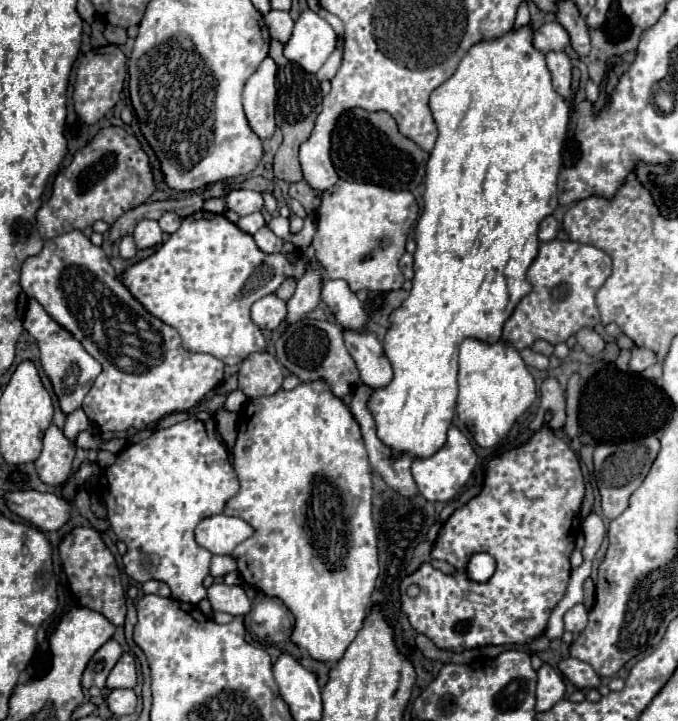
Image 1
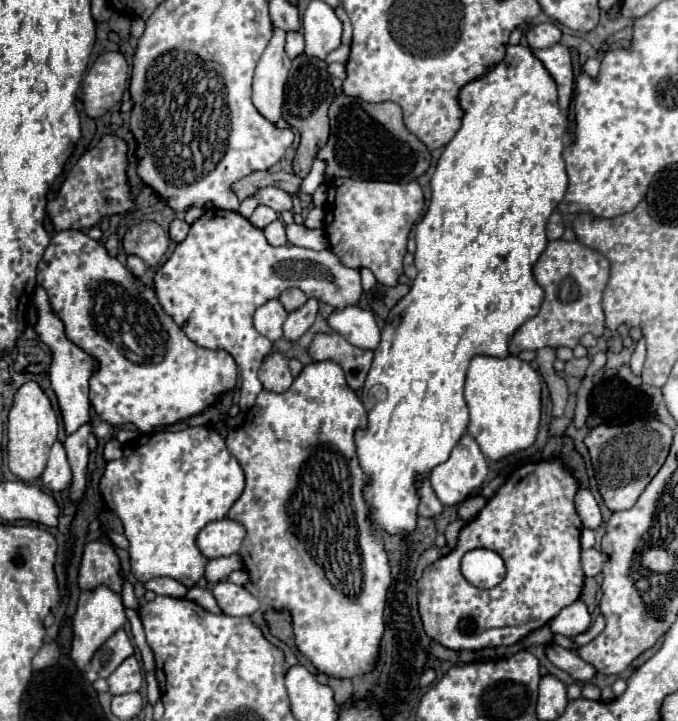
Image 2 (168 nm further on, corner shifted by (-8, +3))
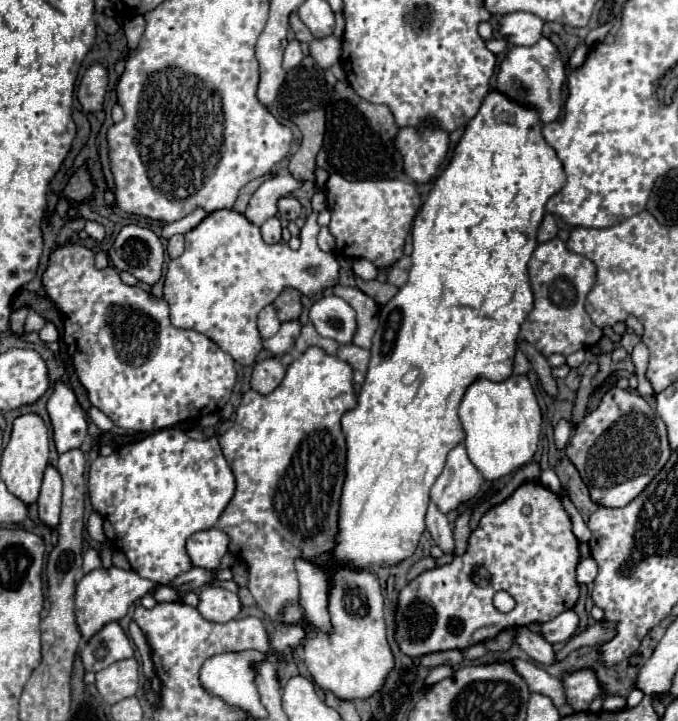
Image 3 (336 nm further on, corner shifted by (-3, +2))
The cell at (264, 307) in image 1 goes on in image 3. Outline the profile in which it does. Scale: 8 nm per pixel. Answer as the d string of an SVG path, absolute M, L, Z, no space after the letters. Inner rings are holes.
M271 304L259 312L257 326L259 326L261 338L271 338L273 334L277 334L281 322L279 322L279 318L277 318L277 314L275 314L275 308L273 308Z

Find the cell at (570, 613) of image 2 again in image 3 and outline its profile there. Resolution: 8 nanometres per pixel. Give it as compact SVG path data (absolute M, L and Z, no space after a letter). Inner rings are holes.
M567 610L563 614L559 614L557 618L541 624L541 636L549 642L549 644L557 644L557 642L567 642L575 630L579 626L579 618L573 610Z

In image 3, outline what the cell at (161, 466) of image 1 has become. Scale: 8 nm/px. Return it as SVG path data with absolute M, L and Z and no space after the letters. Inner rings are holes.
M177 427L165 428L163 430L157 430L153 434L149 434L147 438L139 440L139 442L133 442L133 444L127 444L123 448L119 448L117 452L113 452L111 456L97 456L91 464L91 470L89 470L89 496L91 496L91 504L95 508L95 512L99 512L105 520L109 520L113 524L113 530L115 530L115 546L119 550L123 550L123 554L127 556L127 560L131 562L131 568L147 578L147 580L153 580L157 584L167 584L167 580L173 580L175 576L187 572L193 568L187 552L185 552L185 542L191 534L199 532L199 530L209 530L217 524L221 512L225 510L225 506L229 504L231 496L235 492L235 478L233 478L233 472L229 468L229 464L225 462L221 448L219 448L219 442L217 438L209 438L209 440L193 440L189 438L185 432Z

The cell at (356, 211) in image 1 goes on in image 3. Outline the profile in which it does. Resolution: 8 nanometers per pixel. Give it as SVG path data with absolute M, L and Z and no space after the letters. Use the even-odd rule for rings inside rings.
M331 174L325 184L327 208L331 212L329 230L337 240L337 254L347 258L365 258L377 268L391 266L403 256L405 238L413 218L421 208L417 186L407 180L345 180Z

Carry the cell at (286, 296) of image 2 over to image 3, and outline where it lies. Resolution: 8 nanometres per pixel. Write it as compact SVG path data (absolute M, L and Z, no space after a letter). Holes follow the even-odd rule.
M285 288L273 302L273 308L277 312L277 318L281 322L297 320L301 314L301 294L295 288Z

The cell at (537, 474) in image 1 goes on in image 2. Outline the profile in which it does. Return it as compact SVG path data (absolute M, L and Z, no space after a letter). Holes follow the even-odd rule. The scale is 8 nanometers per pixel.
M562 457L518 467L494 493L494 497L488 499L484 509L462 527L458 545L448 555L440 557L436 563L424 569L424 575L418 581L418 611L428 637L454 651L478 651L486 647L514 645L534 629L550 623L564 607L572 605L580 597L584 583L584 571L580 567L582 523L574 505L578 487L578 479L566 467ZM478 547L496 551L506 563L504 581L492 589L478 589L470 585L460 573L460 559L464 553Z

